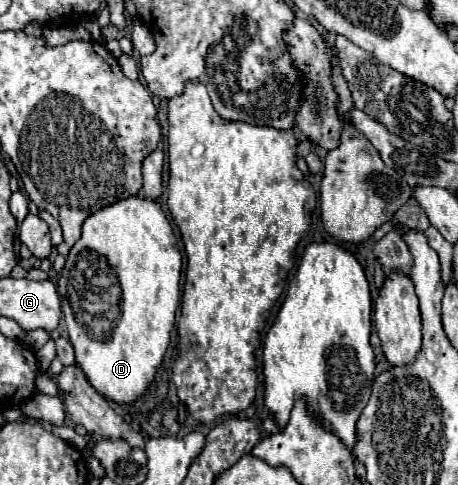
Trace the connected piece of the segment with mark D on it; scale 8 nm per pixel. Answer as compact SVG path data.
M127 196L97 210L83 222L83 234L69 250L67 262L59 276L57 292L61 296L61 310L69 330L69 340L75 348L77 364L89 384L105 398L129 404L151 384L165 356L171 328L175 324L181 264L183 258L175 232L163 208L155 200L145 196Z

